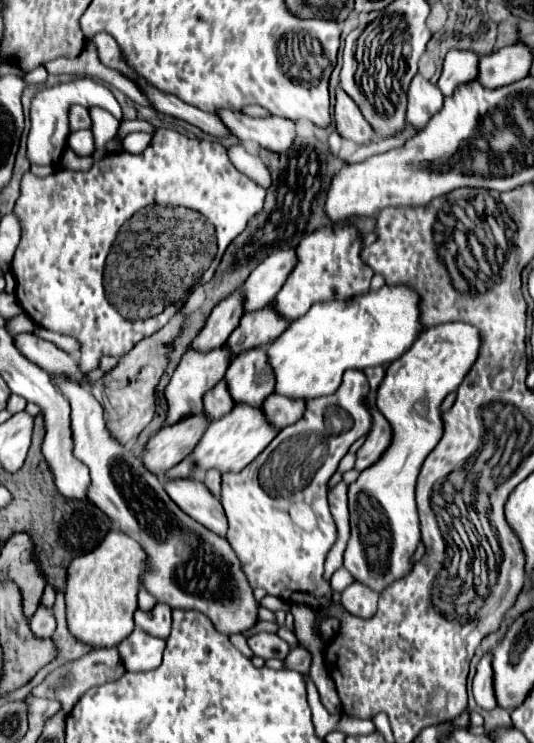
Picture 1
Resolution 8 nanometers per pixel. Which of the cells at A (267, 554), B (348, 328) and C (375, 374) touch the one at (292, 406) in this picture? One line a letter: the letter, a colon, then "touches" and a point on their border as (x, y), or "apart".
A: touches (296, 420)
B: touches (289, 398)
C: apart

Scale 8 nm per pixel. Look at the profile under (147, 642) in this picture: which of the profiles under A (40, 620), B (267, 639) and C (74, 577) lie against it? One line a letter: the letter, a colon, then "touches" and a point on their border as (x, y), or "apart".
A: apart
B: apart
C: touches (126, 636)

